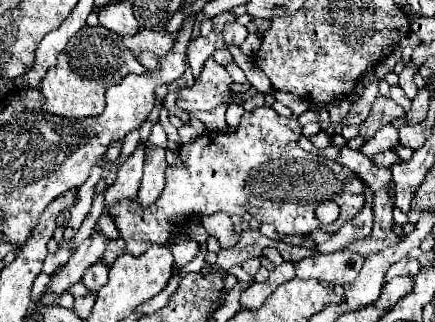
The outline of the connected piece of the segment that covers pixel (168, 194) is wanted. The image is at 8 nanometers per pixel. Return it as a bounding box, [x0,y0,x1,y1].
[107,107,365,255]

